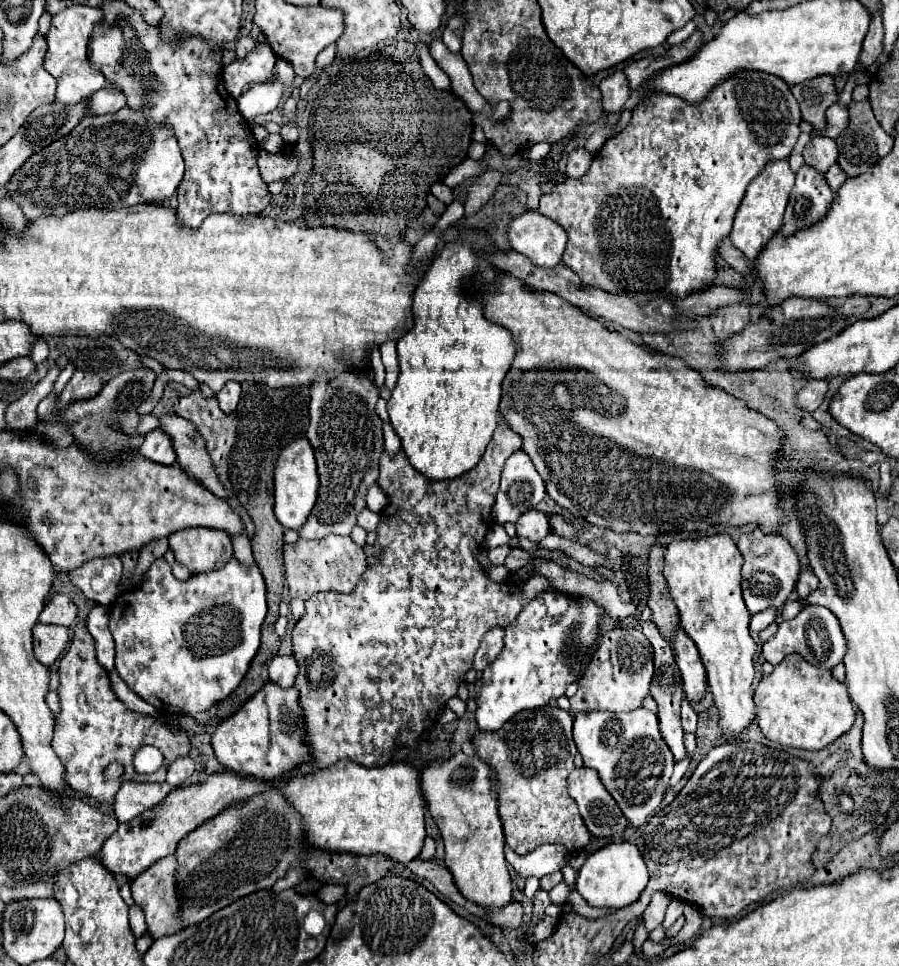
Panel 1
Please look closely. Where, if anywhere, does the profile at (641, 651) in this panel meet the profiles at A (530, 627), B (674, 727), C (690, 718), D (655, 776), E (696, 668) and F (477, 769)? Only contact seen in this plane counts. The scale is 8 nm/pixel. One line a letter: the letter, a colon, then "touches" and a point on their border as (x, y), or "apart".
A: touches (585, 666)
B: touches (652, 655)
C: apart
D: touches (607, 710)
E: apart
F: apart

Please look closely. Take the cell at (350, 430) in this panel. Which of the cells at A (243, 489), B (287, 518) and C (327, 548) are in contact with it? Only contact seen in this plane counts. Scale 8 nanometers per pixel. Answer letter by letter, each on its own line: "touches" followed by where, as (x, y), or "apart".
A: touches (308, 411)
B: touches (317, 478)
C: touches (324, 536)

